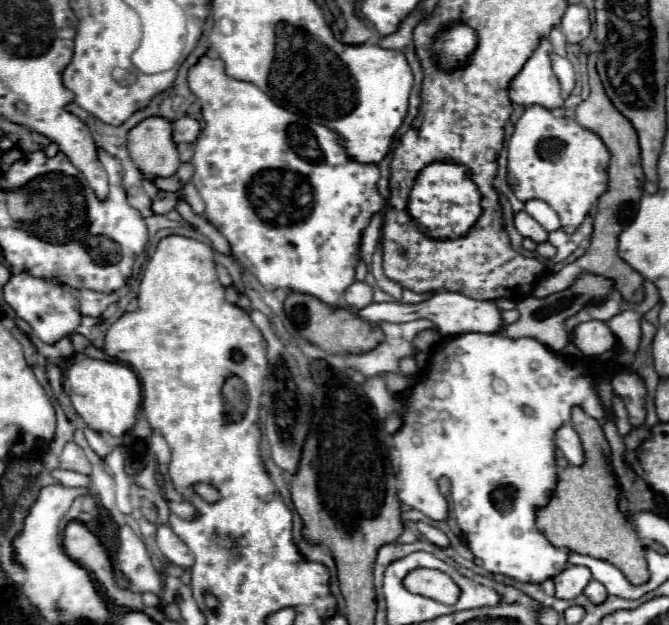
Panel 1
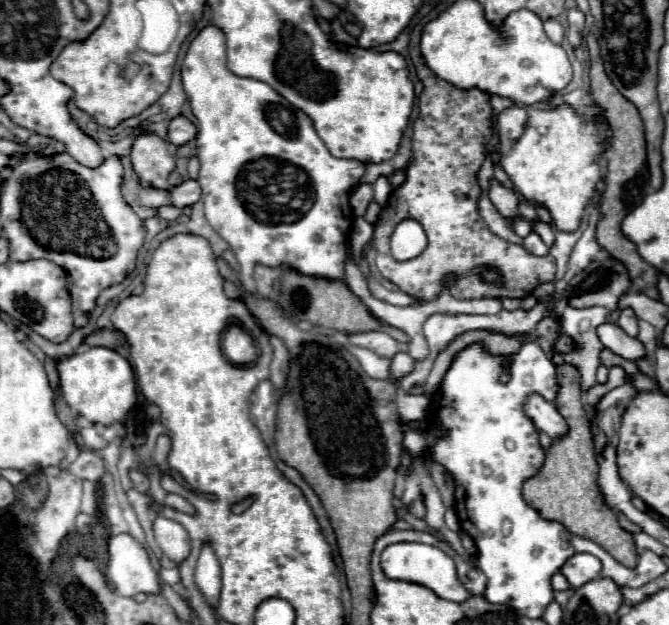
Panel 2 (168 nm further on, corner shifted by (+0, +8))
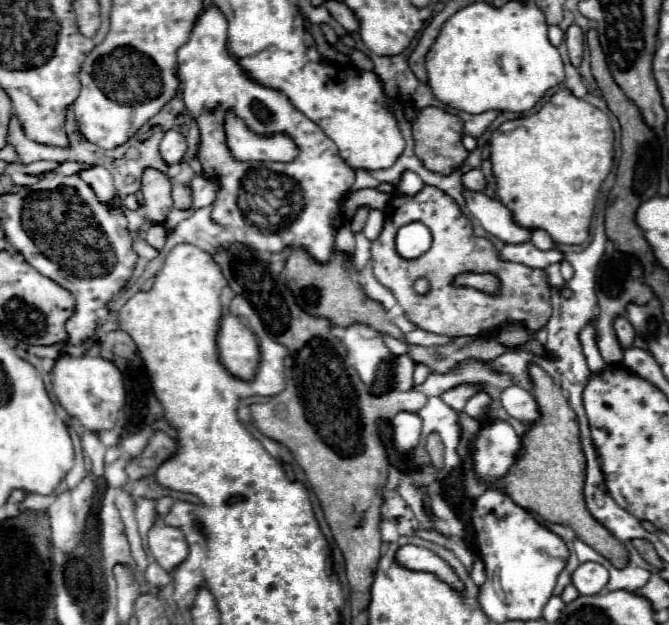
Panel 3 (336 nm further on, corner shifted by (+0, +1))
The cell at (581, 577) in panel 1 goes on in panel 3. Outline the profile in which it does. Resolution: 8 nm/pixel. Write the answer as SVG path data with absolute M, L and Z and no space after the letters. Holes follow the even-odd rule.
M582 563L572 573L572 583L580 595L596 595L608 585L608 571L600 563Z

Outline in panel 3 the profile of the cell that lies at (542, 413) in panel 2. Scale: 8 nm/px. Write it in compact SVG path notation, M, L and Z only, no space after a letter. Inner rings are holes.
M506 387L500 393L500 403L514 419L520 419L524 423L534 423L538 419L538 405L534 405L534 397L530 397L530 393L522 387Z

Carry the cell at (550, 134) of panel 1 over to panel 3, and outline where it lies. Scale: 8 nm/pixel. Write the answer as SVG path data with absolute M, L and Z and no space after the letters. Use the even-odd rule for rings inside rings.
M560 89L535 114L506 121L492 133L490 161L496 177L496 199L512 211L512 219L520 227L544 229L558 245L580 245L590 235L596 193L612 169L612 155L614 133L607 113L574 97L570 89Z

